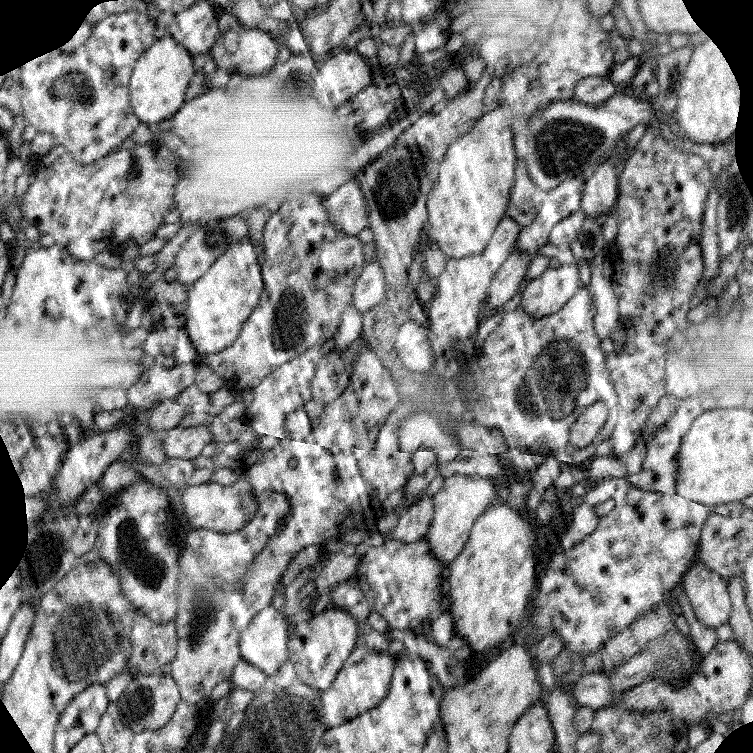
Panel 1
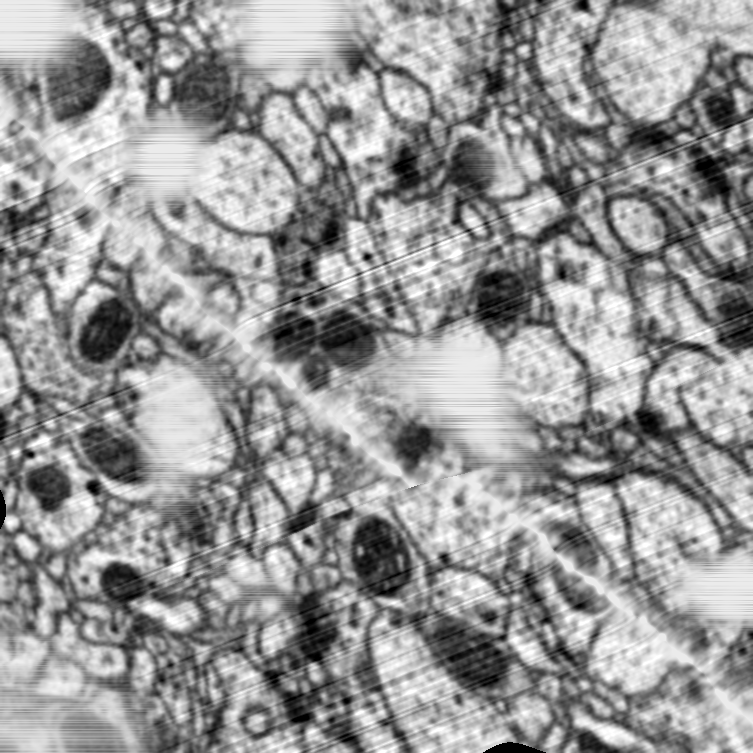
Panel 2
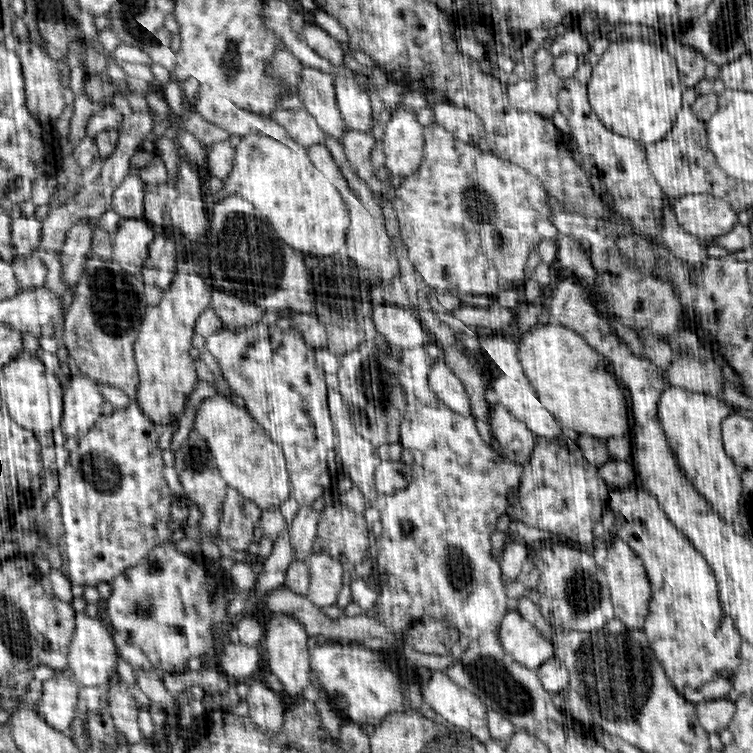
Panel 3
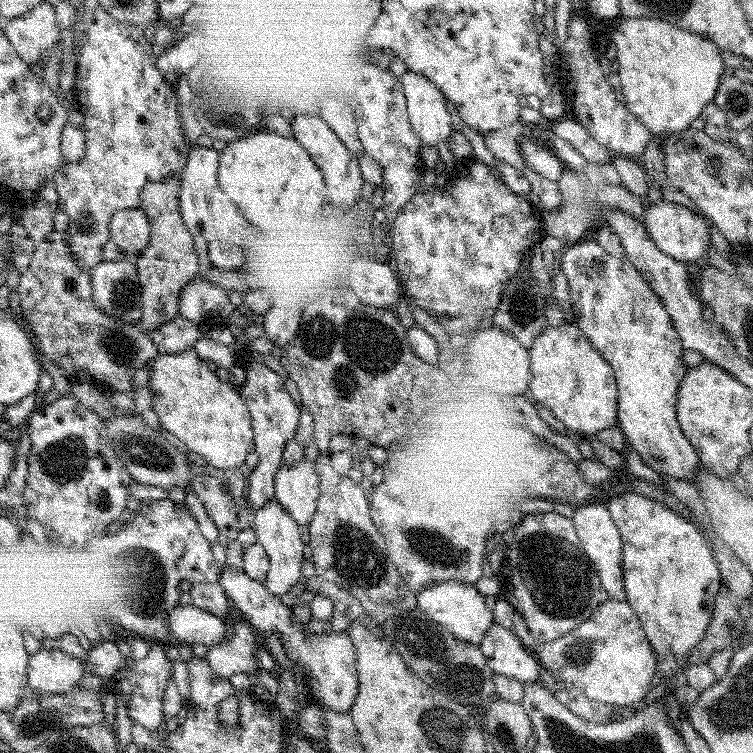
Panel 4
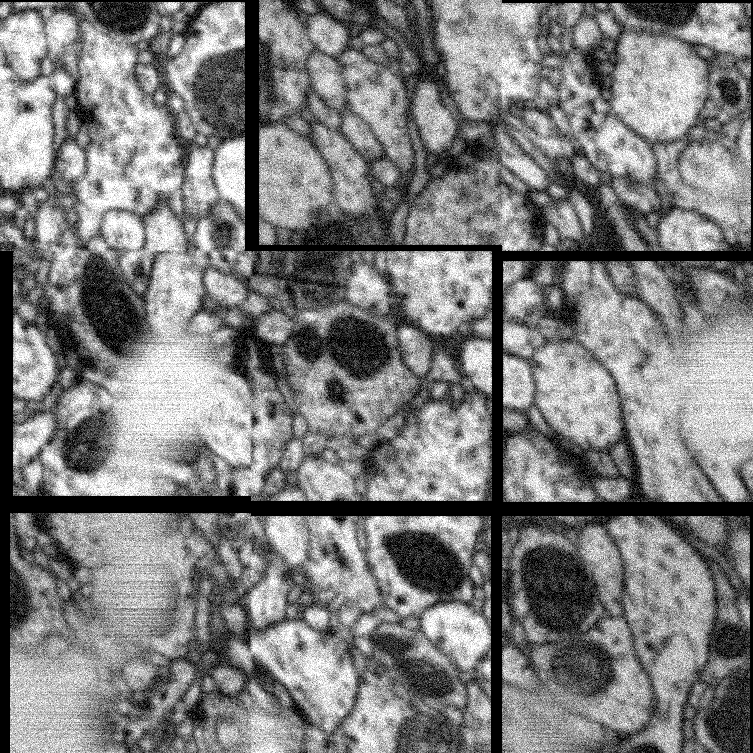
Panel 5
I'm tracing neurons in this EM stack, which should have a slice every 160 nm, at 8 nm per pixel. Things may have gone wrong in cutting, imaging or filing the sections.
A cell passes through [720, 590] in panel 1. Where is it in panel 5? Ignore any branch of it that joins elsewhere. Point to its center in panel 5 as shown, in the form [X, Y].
[684, 234]

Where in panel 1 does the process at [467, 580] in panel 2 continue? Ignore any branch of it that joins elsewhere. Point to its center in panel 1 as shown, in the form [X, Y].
[263, 643]

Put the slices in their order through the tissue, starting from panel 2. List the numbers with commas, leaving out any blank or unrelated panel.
2, 4, 5, 3, 1

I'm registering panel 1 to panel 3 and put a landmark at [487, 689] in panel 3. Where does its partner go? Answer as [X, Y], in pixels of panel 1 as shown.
[196, 624]

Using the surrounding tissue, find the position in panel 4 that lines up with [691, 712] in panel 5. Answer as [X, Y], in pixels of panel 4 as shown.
[694, 699]

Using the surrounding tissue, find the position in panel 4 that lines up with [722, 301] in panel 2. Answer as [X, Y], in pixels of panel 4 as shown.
[749, 300]

